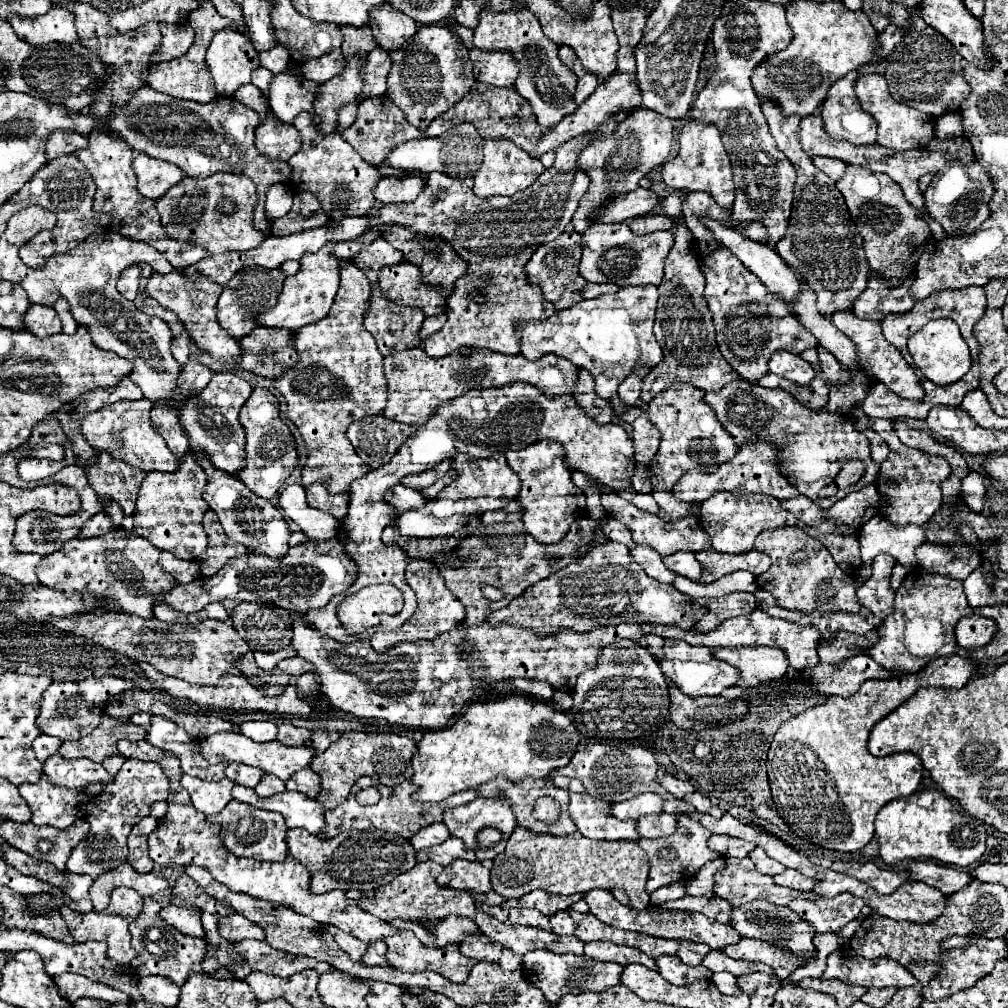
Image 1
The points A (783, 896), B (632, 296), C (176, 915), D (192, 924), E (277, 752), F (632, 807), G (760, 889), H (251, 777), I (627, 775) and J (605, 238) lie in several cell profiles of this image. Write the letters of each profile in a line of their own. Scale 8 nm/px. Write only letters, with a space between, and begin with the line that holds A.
A G
B
C D
E
F
H
I
J

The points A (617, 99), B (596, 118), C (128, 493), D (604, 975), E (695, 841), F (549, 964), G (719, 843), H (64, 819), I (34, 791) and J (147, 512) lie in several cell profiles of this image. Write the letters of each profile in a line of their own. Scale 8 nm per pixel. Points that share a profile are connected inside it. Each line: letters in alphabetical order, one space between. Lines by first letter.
A B
C
D F
E
G
H I
J

